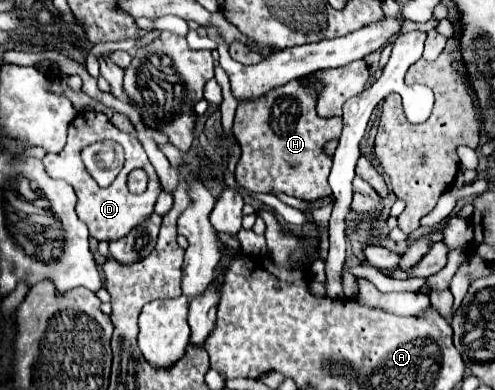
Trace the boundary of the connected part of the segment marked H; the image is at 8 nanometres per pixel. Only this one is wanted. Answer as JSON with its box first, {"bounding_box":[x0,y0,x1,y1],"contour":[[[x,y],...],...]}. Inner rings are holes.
{"bounding_box":[233,80,343,202],"contour":[[[291,80],[279,88],[269,90],[267,94],[255,100],[243,100],[243,104],[237,106],[235,124],[233,124],[235,136],[241,144],[241,158],[235,170],[237,184],[241,184],[251,194],[281,190],[305,202],[315,202],[315,200],[331,196],[331,188],[327,184],[331,158],[323,152],[323,146],[329,140],[339,138],[343,122],[341,118],[319,118],[315,110],[315,102],[317,102],[317,92],[309,80]]]}

